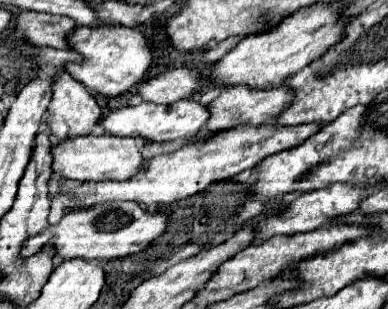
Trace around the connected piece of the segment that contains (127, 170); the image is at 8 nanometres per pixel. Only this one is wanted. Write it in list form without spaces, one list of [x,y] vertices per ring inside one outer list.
[[[76,136],[66,140],[52,140],[52,172],[66,180],[98,182],[98,180],[126,180],[142,170],[146,162],[140,148],[146,144],[142,138],[118,138],[118,136]]]

